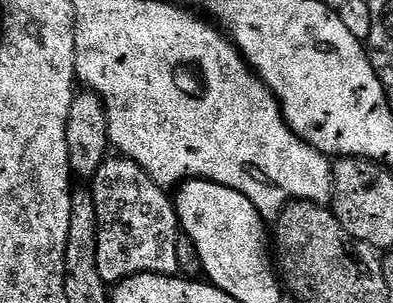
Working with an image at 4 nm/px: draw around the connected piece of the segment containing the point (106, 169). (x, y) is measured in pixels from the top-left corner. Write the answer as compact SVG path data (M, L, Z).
M109 156L90 179L96 208L98 275L105 283L119 283L139 273L171 277L180 273L176 241L182 236L173 198L137 161Z

